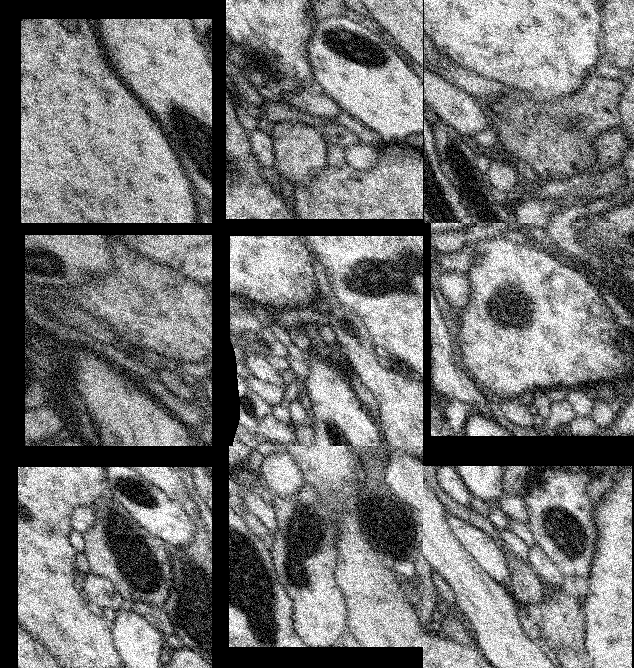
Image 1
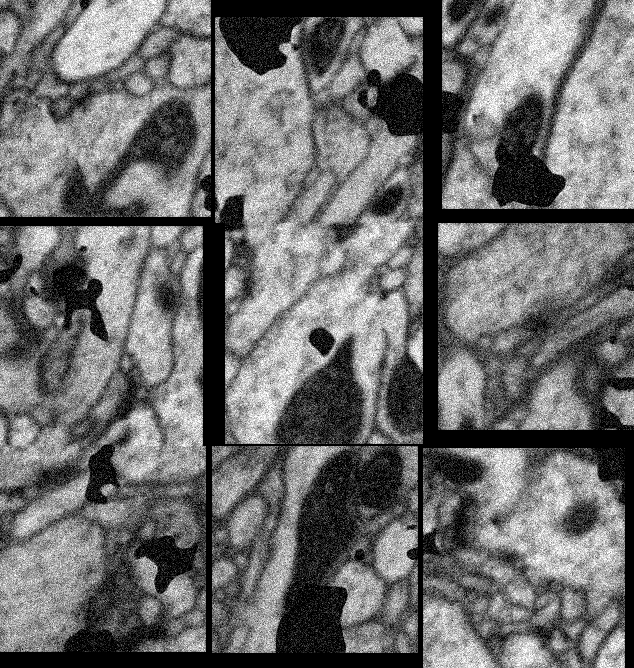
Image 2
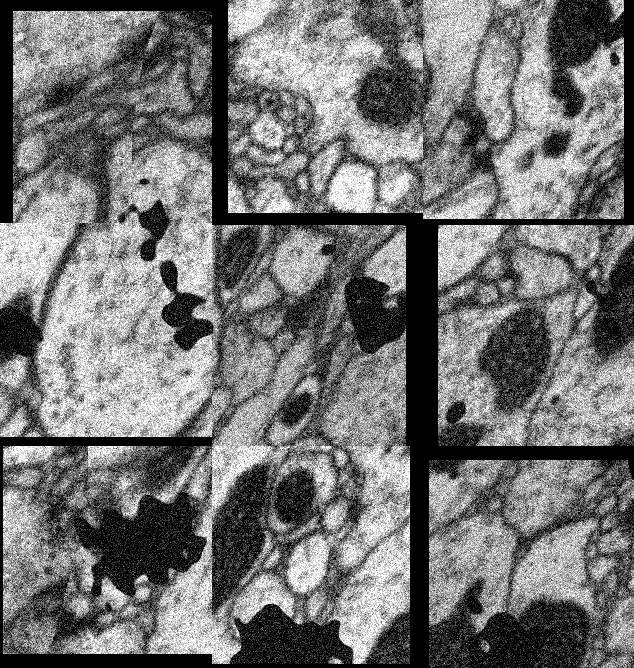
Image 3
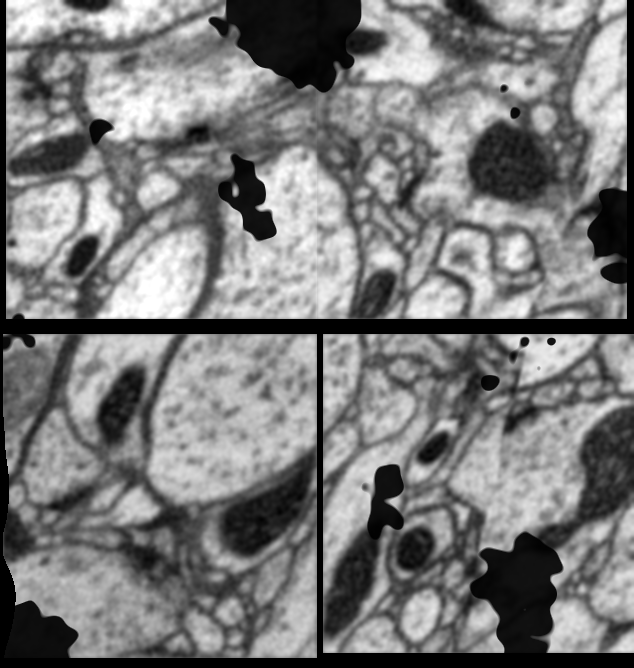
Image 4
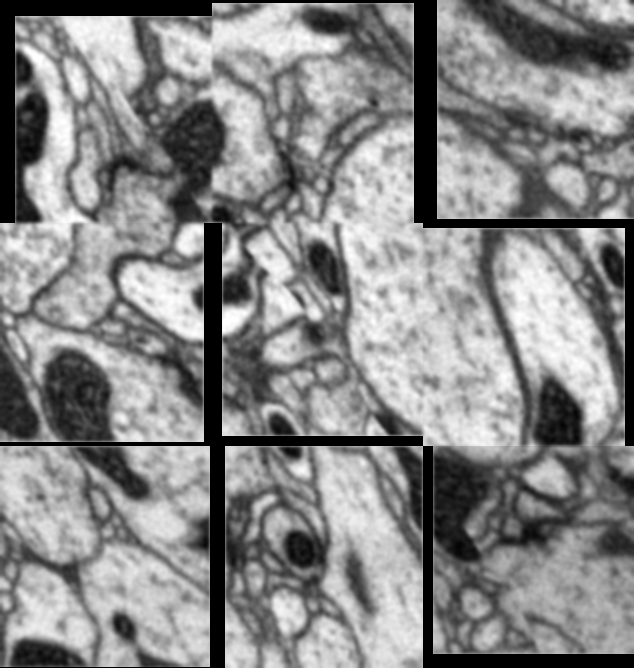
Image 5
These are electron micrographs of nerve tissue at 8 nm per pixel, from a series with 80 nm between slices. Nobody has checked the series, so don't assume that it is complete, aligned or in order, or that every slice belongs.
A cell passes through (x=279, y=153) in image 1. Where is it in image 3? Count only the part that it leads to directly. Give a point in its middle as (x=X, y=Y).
(x=539, y=275)

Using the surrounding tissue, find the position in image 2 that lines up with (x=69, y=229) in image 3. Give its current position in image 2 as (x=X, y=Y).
(x=574, y=37)

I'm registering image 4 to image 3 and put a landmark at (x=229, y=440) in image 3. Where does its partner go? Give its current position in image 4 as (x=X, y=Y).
(x=359, y=476)

